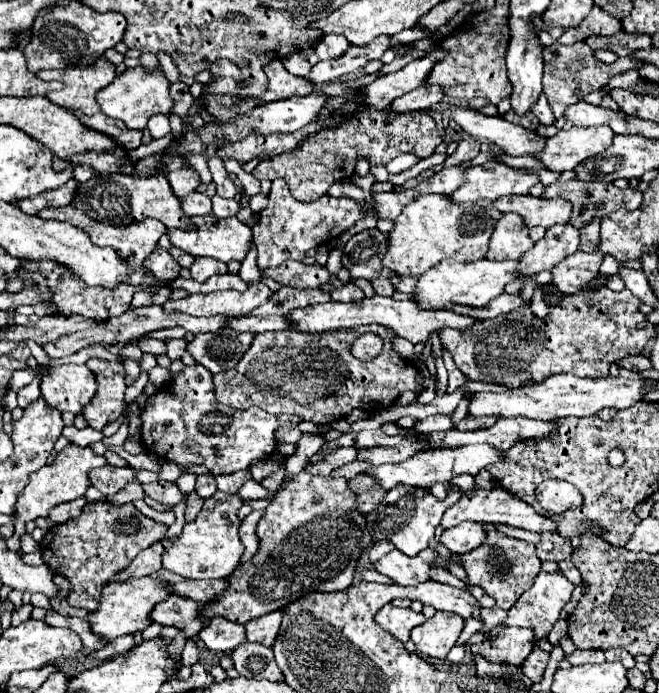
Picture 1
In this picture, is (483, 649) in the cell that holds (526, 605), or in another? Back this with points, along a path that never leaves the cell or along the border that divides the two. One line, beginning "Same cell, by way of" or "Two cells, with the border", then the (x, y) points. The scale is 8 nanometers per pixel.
Two cells, with the border (486, 639), (497, 638), (497, 636), (499, 636), (499, 634), (506, 627), (514, 626), (521, 628), (531, 628), (531, 630), (534, 632), (534, 645)

